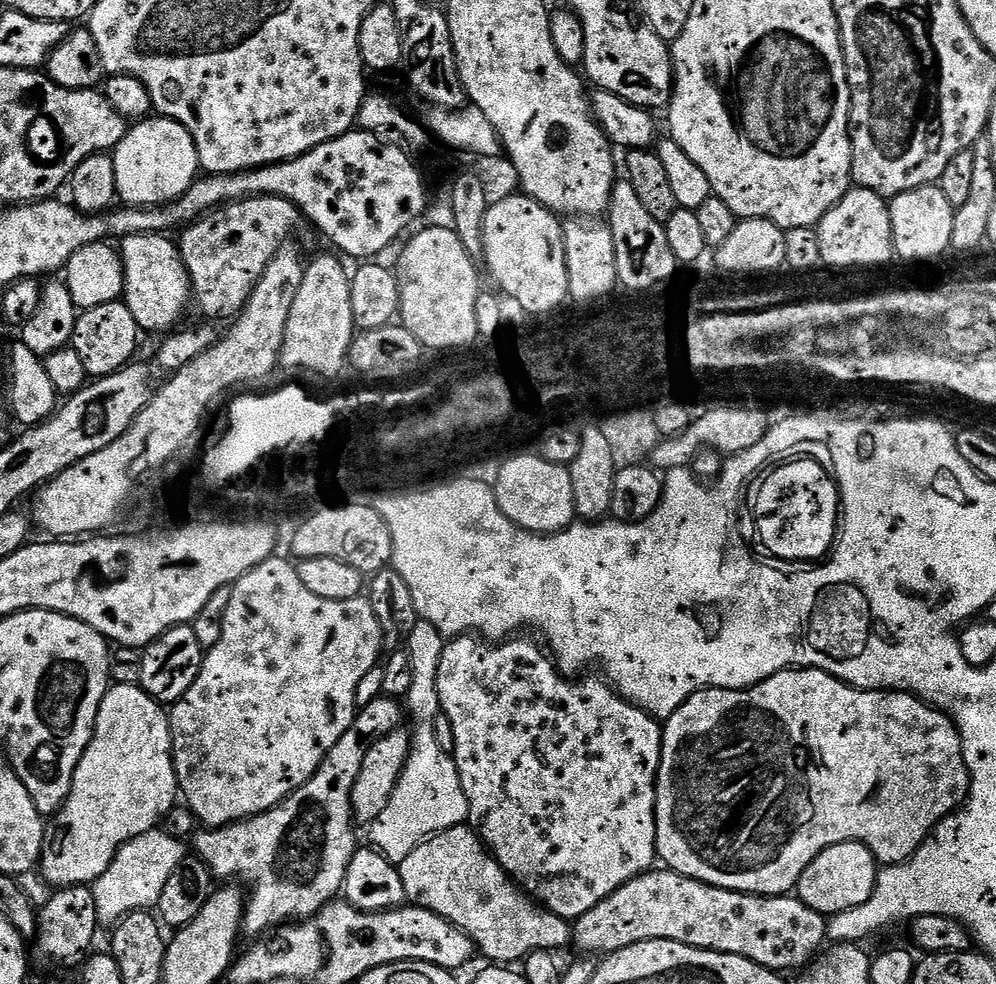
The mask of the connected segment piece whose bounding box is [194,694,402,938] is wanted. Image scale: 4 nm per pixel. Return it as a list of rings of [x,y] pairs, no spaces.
[[[380,695],[374,702],[370,702],[370,706],[357,711],[354,722],[346,730],[346,734],[342,734],[336,745],[324,753],[324,760],[316,773],[302,787],[288,795],[279,806],[251,816],[248,820],[228,824],[225,828],[204,828],[195,833],[195,855],[199,856],[202,862],[206,862],[213,877],[220,879],[221,876],[221,881],[224,882],[245,880],[240,882],[250,889],[244,905],[242,932],[245,937],[260,938],[272,929],[289,922],[307,920],[309,916],[318,914],[341,895],[350,858],[354,858],[358,847],[355,832],[357,829],[352,818],[354,782],[358,782],[362,761],[366,759],[370,746],[374,746],[374,742],[386,738],[386,734],[401,727],[400,708],[402,712],[399,699]]]

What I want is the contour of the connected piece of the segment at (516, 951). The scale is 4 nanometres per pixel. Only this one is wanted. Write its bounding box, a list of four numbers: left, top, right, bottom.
[398,823,572,966]

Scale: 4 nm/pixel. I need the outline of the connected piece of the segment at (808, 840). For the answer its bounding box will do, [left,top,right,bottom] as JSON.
[656,668,968,896]

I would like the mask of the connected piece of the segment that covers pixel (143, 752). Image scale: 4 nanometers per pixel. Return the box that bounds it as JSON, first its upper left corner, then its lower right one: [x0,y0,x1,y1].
[38,683,178,890]

